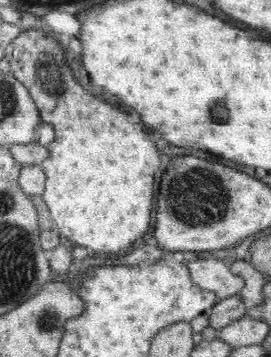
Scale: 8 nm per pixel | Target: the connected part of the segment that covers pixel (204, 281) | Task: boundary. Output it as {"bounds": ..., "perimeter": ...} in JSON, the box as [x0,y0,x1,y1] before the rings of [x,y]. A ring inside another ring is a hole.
{"bounds":[183,256,243,300],"perimeter":[[[194,256],[189,258],[191,260],[185,260],[183,263],[189,269],[193,282],[199,288],[215,293],[219,300],[237,295],[243,288],[243,278],[231,272],[226,260],[211,260],[209,256],[205,259]],[[193,258],[197,258],[197,260],[193,260]]]}

